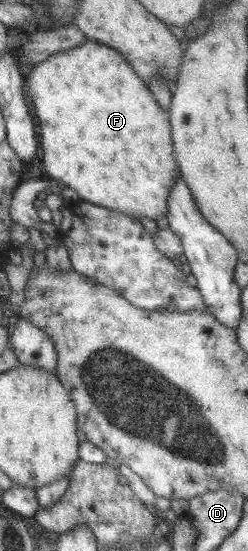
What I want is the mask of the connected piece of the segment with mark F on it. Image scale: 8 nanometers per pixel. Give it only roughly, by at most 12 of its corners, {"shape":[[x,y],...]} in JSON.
{"shape":[[112,47],[25,69],[43,169],[166,216],[169,114]]}

